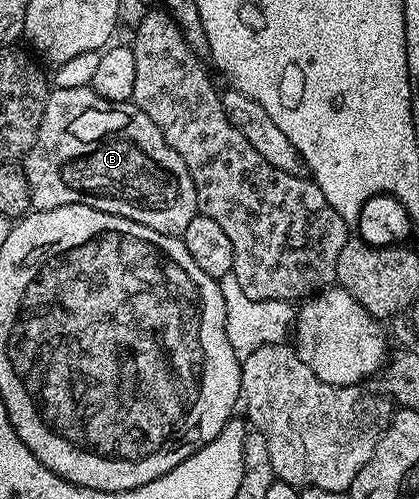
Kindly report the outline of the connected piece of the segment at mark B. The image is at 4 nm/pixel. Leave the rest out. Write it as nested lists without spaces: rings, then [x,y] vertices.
[[[89,86],[54,87],[50,91],[43,110],[43,122],[39,122],[35,142],[23,157],[23,167],[31,190],[31,208],[35,212],[82,204],[134,220],[164,236],[178,238],[184,237],[187,222],[198,215],[191,174],[183,158],[179,158],[174,148],[167,146],[167,138],[163,138],[159,126],[155,126],[155,122],[151,122],[136,104],[111,102],[95,94]]]

